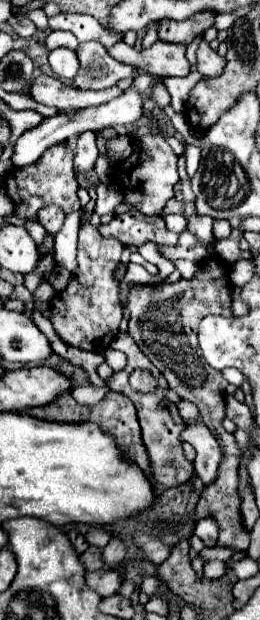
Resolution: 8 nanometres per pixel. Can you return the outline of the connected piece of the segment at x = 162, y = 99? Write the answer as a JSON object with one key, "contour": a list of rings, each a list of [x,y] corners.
{"contour":[[[156,81],[156,83],[154,83],[154,87],[150,89],[150,97],[152,97],[152,101],[156,103],[156,107],[166,107],[166,105],[170,105],[170,93],[168,93],[168,89],[164,87],[162,81]]]}

